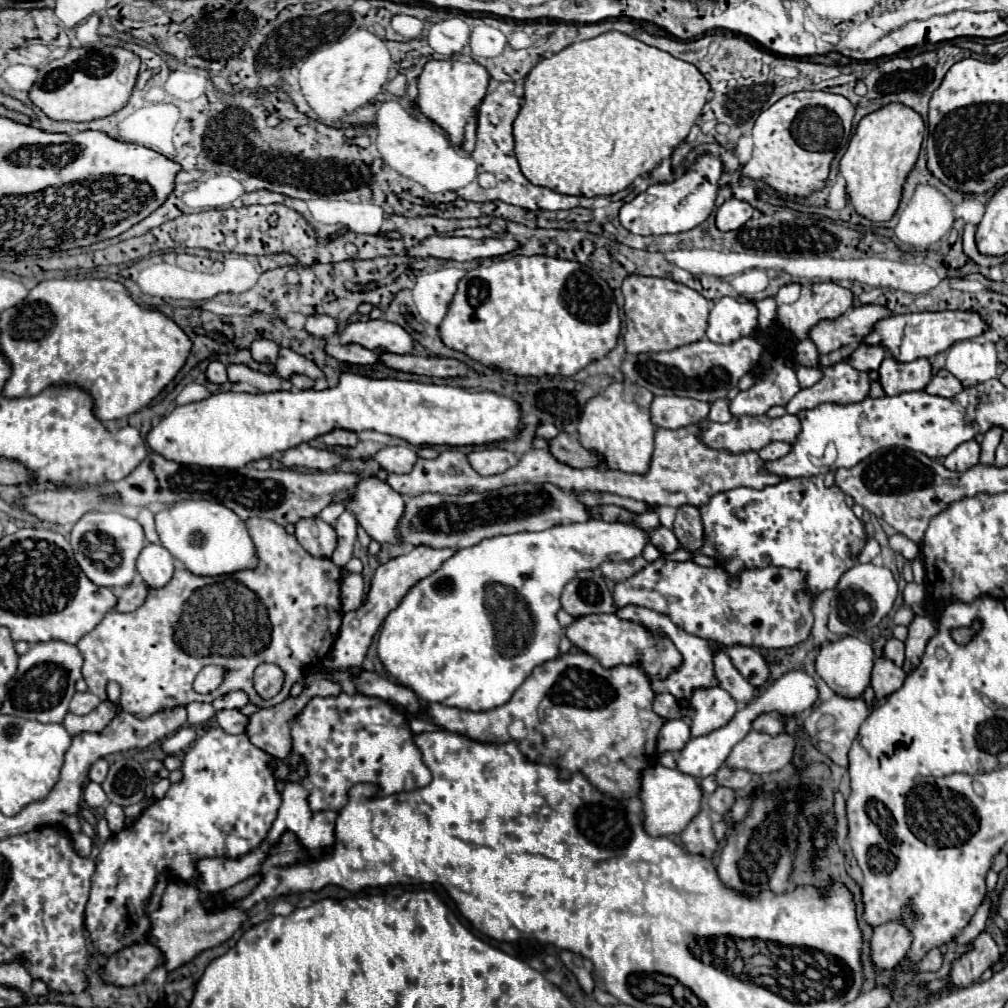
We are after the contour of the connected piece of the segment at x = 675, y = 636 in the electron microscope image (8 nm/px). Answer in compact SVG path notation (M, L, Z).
M626 605L626 607L618 609L616 615L620 619L630 619L634 623L642 623L642 627L650 627L650 631L662 631L662 635L666 635L678 647L678 651L682 653L682 663L674 671L670 671L670 675L666 679L650 679L650 685L652 685L654 693L670 693L670 695L674 695L678 699L678 703L688 705L690 695L692 695L694 689L698 689L698 687L718 687L720 685L718 677L714 675L714 651L724 649L720 643L690 635L690 633L682 631L678 625L674 625L668 615L658 615L656 611L646 609L646 607Z

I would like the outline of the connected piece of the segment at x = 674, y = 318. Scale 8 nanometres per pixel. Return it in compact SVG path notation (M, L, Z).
M630 275L622 283L622 293L626 317L624 343L628 353L640 355L672 351L674 347L682 347L686 343L696 343L698 339L704 339L710 303L698 291L670 279Z

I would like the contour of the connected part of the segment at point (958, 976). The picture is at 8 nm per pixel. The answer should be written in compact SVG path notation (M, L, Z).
M980 933L980 937L972 945L974 949L970 953L964 953L962 959L952 965L952 983L958 989L978 983L982 973L1000 959L998 945L988 933Z

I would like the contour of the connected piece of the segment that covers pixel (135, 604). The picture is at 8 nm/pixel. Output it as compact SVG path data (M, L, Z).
M138 583L138 585L126 585L122 587L120 591L116 591L116 605L114 605L114 611L122 611L122 613L130 613L130 611L136 611L144 599L146 599L146 585L144 583Z

